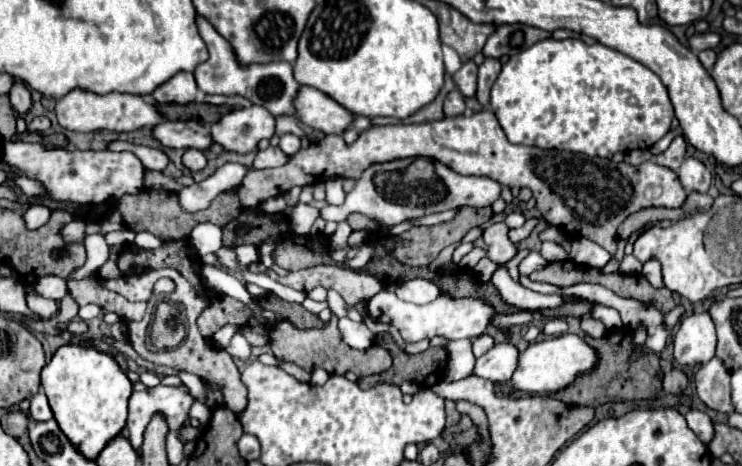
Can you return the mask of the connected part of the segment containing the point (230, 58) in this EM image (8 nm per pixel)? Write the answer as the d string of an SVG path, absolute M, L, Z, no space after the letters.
M202 16L196 18L198 22L198 30L202 40L208 46L210 58L196 66L194 70L194 78L196 84L202 92L206 94L224 94L224 96L232 96L232 94L240 94L248 100L252 100L258 106L264 106L272 116L280 116L280 114L294 114L294 106L292 106L292 98L298 90L298 82L294 78L292 72L292 64L290 62L270 62L270 64L250 64L248 68L242 68L236 62L236 56L232 52L232 46L228 40L224 40L224 36L220 36L220 32Z

